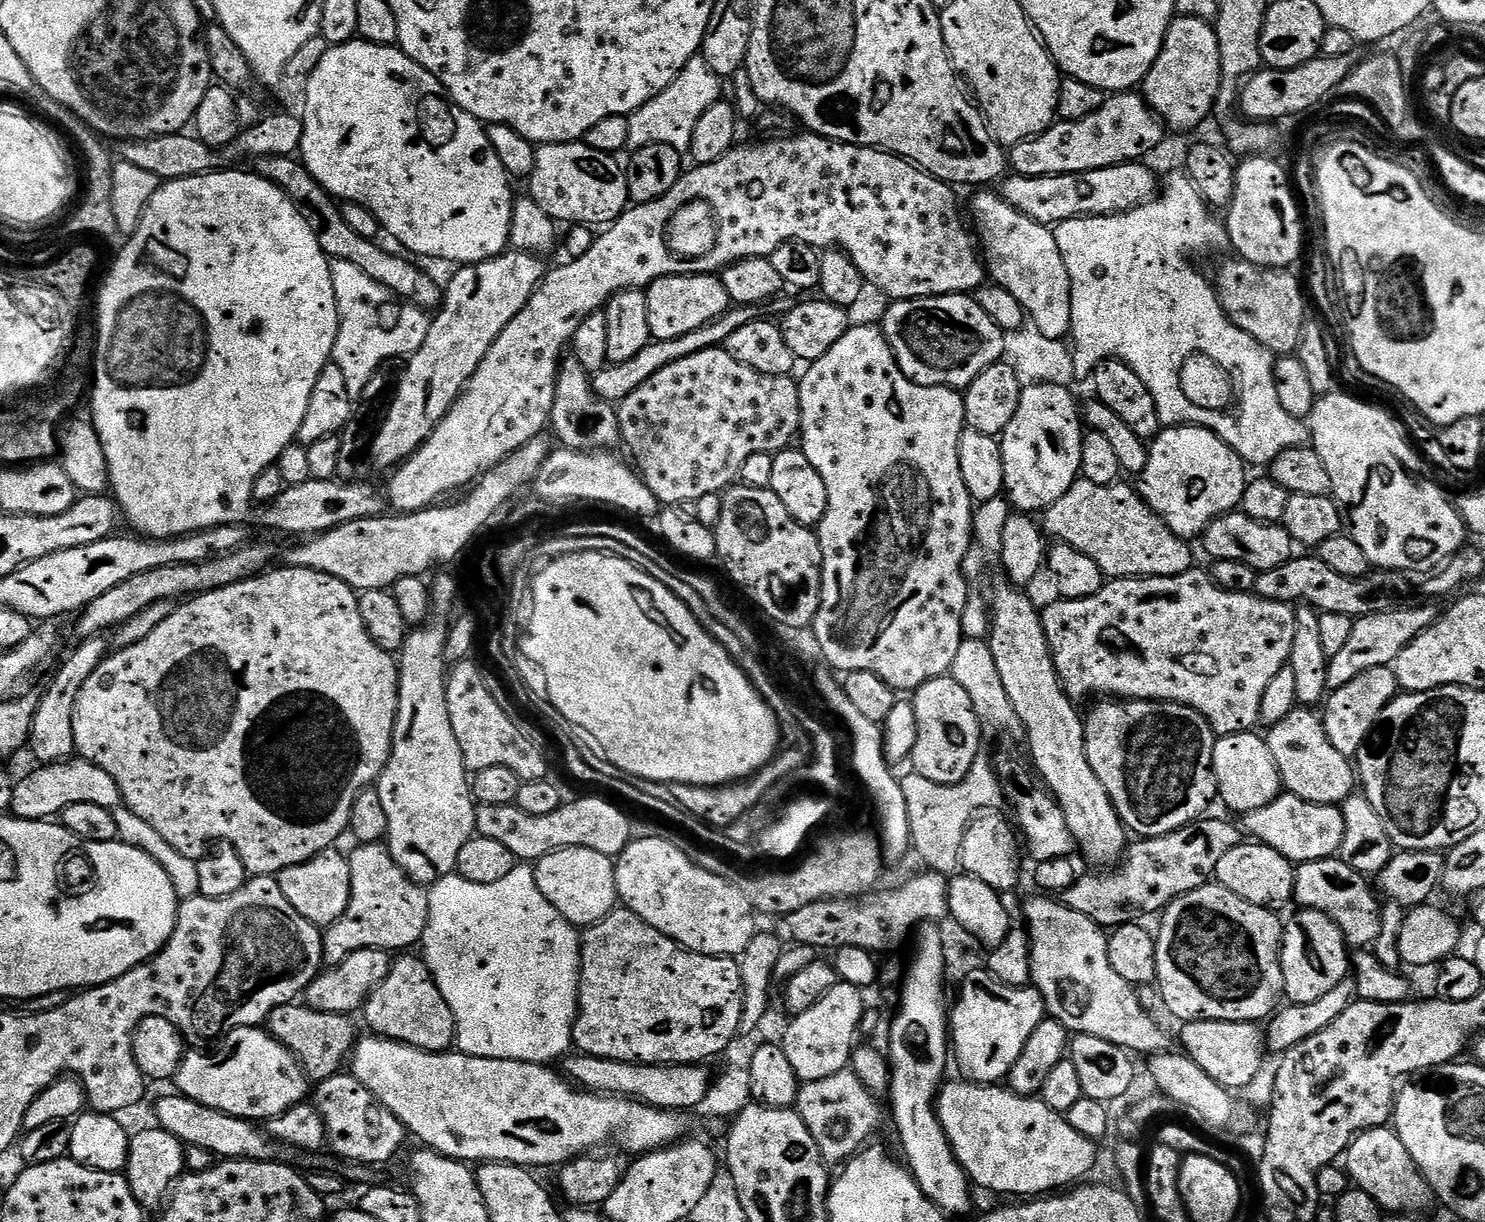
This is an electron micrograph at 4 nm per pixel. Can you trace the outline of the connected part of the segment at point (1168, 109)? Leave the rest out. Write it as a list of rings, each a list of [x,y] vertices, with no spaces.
[[[1177,15],[1166,30],[1166,38],[1154,66],[1146,74],[1142,85],[1144,101],[1164,121],[1169,129],[1176,132],[1192,132],[1207,116],[1213,115],[1216,95],[1220,93],[1220,47],[1215,27],[1201,16]]]

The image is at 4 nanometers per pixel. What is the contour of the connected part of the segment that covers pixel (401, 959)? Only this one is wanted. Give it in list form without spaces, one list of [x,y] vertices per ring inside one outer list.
[[[400,954],[395,957],[386,978],[368,996],[362,1009],[362,1017],[371,1031],[386,1040],[397,1040],[423,1052],[447,1052],[456,1042],[456,1019],[438,990],[432,972],[416,954]]]

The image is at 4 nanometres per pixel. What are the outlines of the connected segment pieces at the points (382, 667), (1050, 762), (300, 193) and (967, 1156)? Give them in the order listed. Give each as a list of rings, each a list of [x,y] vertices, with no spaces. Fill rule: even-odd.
[[[269,567],[249,580],[239,580],[230,586],[201,592],[177,603],[170,618],[160,623],[147,638],[142,638],[142,642],[116,648],[104,657],[82,686],[74,703],[73,716],[75,751],[79,759],[88,760],[106,770],[118,784],[123,807],[134,810],[138,818],[150,822],[150,826],[154,826],[158,835],[165,842],[170,842],[178,854],[186,854],[186,858],[197,861],[213,842],[225,840],[236,847],[249,874],[270,877],[333,847],[337,843],[335,840],[343,832],[345,835],[349,831],[350,810],[358,794],[373,787],[380,779],[392,753],[392,735],[400,693],[397,657],[382,650],[382,646],[377,646],[374,638],[366,634],[366,622],[362,622],[356,589],[342,582],[342,578],[334,578],[318,570],[276,567]]]
[[[1011,582],[1003,583],[990,592],[992,631],[986,641],[992,648],[999,677],[1014,706],[1014,714],[1020,720],[1022,732],[1028,735],[1031,767],[1038,773],[1043,787],[1060,803],[1079,855],[1084,855],[1096,870],[1115,866],[1124,859],[1130,836],[1114,802],[1106,794],[1106,786],[1098,782],[1098,774],[1094,774],[1090,758],[1086,758],[1085,717],[1082,712],[1080,716],[1076,709],[1079,707],[1060,684],[1044,623],[1040,620],[1041,609],[1032,605],[1027,591]]]
[[[264,156],[255,161],[254,171],[257,176],[278,185],[296,203],[302,218],[306,218],[306,223],[310,225],[310,230],[314,230],[314,238],[318,238],[318,246],[322,246],[329,261],[351,262],[353,266],[358,266],[358,270],[363,270],[370,278],[374,278],[374,282],[386,286],[386,290],[390,290],[395,296],[416,308],[439,309],[442,303],[441,285],[436,285],[418,265],[411,264],[416,262],[403,255],[391,256],[383,248],[383,243],[362,238],[351,226],[346,226],[346,218],[342,218],[337,201],[317,182],[314,174],[310,174],[310,170],[299,159],[291,156]]]
[[[965,1080],[958,1082],[947,1081],[942,1087],[937,1097],[937,1112],[943,1129],[946,1130],[947,1138],[952,1146],[952,1152],[958,1158],[962,1167],[966,1170],[968,1179],[972,1181],[977,1189],[989,1188],[992,1192],[1001,1192],[1004,1196],[1016,1196],[1012,1198],[1040,1198],[1045,1194],[1055,1193],[1057,1190],[1064,1190],[1067,1184],[1076,1186],[1081,1183],[1083,1176],[1088,1176],[1092,1172],[1092,1167],[1096,1164],[1097,1141],[1090,1137],[1083,1136],[1078,1130],[1074,1130],[1067,1118],[1061,1113],[1050,1110],[1042,1098],[1031,1096],[1020,1096],[1012,1091],[1008,1086],[989,1086],[987,1084],[971,1084]]]

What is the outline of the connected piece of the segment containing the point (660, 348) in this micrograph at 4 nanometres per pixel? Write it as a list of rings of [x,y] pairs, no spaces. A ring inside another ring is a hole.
[[[732,306],[728,311],[723,312],[717,320],[710,321],[706,326],[698,330],[690,330],[690,334],[682,334],[682,338],[666,338],[665,340],[653,340],[647,344],[639,354],[634,354],[630,362],[618,362],[617,364],[608,364],[601,372],[591,373],[592,389],[598,394],[598,398],[608,401],[609,404],[616,406],[620,401],[630,398],[642,382],[654,378],[658,370],[670,366],[670,362],[678,362],[678,358],[690,358],[690,354],[698,354],[698,350],[710,350],[727,345],[730,334],[734,330],[742,330],[751,320],[757,319],[758,312],[752,306]]]

